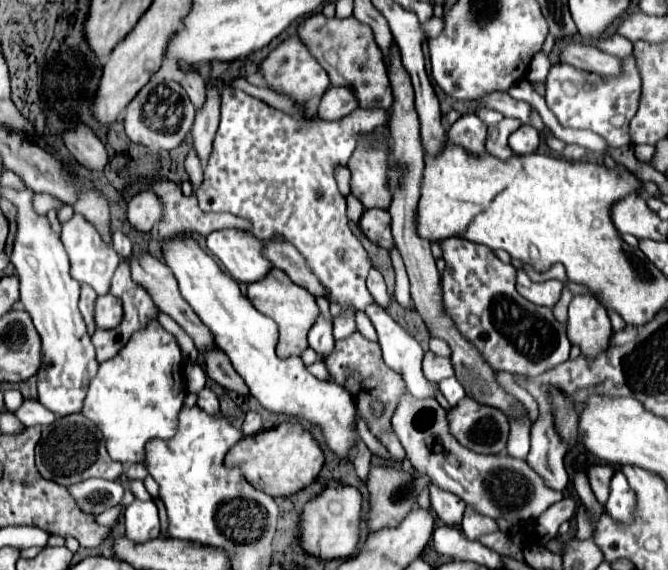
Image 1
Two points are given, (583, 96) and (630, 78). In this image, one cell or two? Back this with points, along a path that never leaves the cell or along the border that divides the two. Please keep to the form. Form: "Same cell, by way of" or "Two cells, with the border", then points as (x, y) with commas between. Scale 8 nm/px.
Same cell, by way of (606, 90)

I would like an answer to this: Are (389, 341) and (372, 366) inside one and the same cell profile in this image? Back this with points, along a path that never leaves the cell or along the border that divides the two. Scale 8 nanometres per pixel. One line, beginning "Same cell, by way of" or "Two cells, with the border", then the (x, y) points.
Two cells, with the border (377, 343), (380, 345), (383, 361), (386, 363), (386, 366), (389, 366), (403, 378), (406, 390)

